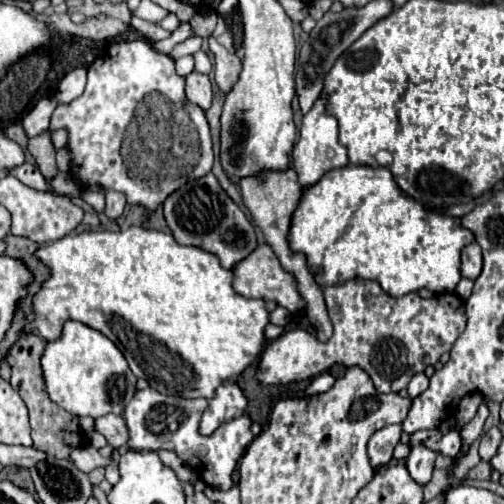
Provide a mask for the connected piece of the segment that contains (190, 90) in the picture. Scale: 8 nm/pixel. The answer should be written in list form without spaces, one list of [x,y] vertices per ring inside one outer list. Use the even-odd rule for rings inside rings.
[[[191,72],[189,76],[185,76],[185,94],[187,94],[189,102],[207,110],[211,106],[211,98],[213,98],[209,78],[205,74]]]

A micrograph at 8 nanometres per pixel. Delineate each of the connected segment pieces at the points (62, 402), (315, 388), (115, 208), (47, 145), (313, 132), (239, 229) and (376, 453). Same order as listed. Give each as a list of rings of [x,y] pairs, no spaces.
[[[67,320],[61,336],[53,342],[47,342],[41,356],[41,370],[49,398],[63,410],[77,416],[99,418],[109,412],[121,414],[125,404],[135,394],[137,378],[129,370],[119,348],[101,332],[77,320]]]
[[[319,374],[309,386],[307,386],[307,390],[305,390],[305,394],[307,396],[313,396],[313,394],[321,394],[321,392],[327,392],[331,386],[333,386],[333,382],[335,382],[335,378],[331,376],[331,374]]]
[[[107,190],[105,200],[107,200],[105,202],[105,216],[109,220],[117,220],[125,210],[125,194],[115,192],[115,190]]]
[[[49,132],[47,134],[41,134],[37,138],[31,138],[29,140],[29,152],[37,160],[37,166],[39,166],[41,174],[45,176],[47,182],[53,180],[59,174],[57,162],[55,162],[55,150],[53,150],[51,140],[49,140]]]
[[[319,98],[315,106],[303,116],[303,126],[299,130],[299,142],[293,148],[293,166],[299,174],[301,188],[309,188],[315,184],[327,170],[341,168],[349,164],[349,156],[345,146],[337,142],[337,118],[327,114],[327,100]]]
[[[211,172],[203,178],[187,182],[177,192],[173,192],[165,200],[163,210],[165,222],[179,244],[197,246],[201,250],[215,254],[221,260],[221,266],[227,270],[245,260],[257,248],[255,228],[241,212],[241,208],[225,194],[225,190],[219,186],[217,178]]]
[[[399,424],[385,426],[385,428],[377,430],[377,432],[371,436],[371,440],[369,440],[369,444],[367,444],[367,450],[369,450],[369,460],[371,460],[373,468],[391,462],[393,448],[395,448],[395,444],[399,442],[399,438],[401,438],[401,426],[399,426]]]

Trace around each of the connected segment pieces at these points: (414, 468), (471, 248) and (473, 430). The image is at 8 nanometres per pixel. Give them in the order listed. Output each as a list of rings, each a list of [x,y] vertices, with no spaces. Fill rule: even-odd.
[[[413,446],[411,448],[411,454],[407,458],[407,470],[415,482],[427,484],[431,480],[435,456],[437,456],[437,452],[429,450],[427,446]]]
[[[471,242],[467,244],[463,250],[461,250],[461,274],[465,278],[471,278],[475,280],[479,274],[481,274],[481,248],[477,242]]]
[[[483,400],[481,406],[479,406],[479,410],[477,410],[477,414],[475,414],[475,418],[473,418],[467,426],[463,426],[463,430],[461,430],[463,450],[465,450],[465,448],[483,432],[483,424],[485,424],[487,416],[489,416],[489,408],[487,408],[487,404],[485,404],[485,400]]]

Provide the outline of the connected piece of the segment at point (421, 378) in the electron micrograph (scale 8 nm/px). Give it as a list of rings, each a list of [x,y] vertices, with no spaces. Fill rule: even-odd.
[[[415,374],[407,386],[409,390],[409,396],[411,398],[417,398],[417,394],[423,394],[425,390],[429,388],[429,378],[425,374]]]

